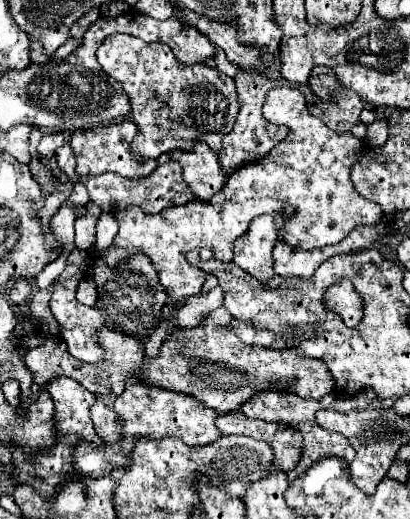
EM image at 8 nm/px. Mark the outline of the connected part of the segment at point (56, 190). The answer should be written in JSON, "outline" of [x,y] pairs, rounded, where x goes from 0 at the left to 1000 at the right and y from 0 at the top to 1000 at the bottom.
{"outline":[[[80,249],[76,260],[71,260],[71,291],[76,291],[76,314],[71,314],[71,326],[76,326],[76,337],[85,341],[85,349],[95,353],[100,368],[105,368],[105,383],[110,383],[110,395],[100,407],[90,407],[90,422],[100,426],[100,437],[105,437],[105,453],[110,453],[110,480],[115,484],[134,484],[144,480],[139,487],[149,491],[154,487],[154,468],[144,461],[134,461],[120,430],[124,430],[124,418],[163,391],[163,380],[173,376],[178,368],[178,353],[168,349],[168,341],[144,326],[139,318],[139,299],[129,295],[124,303],[105,303],[95,291],[90,291],[90,279],[100,272],[105,256],[95,249]]]}

